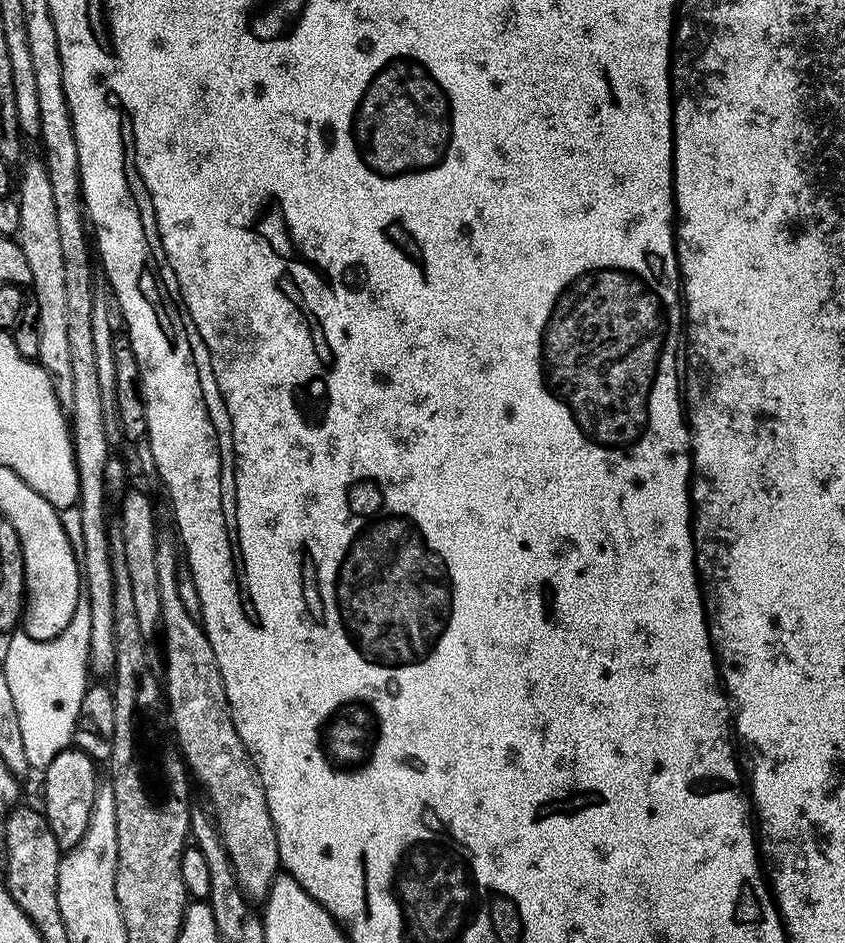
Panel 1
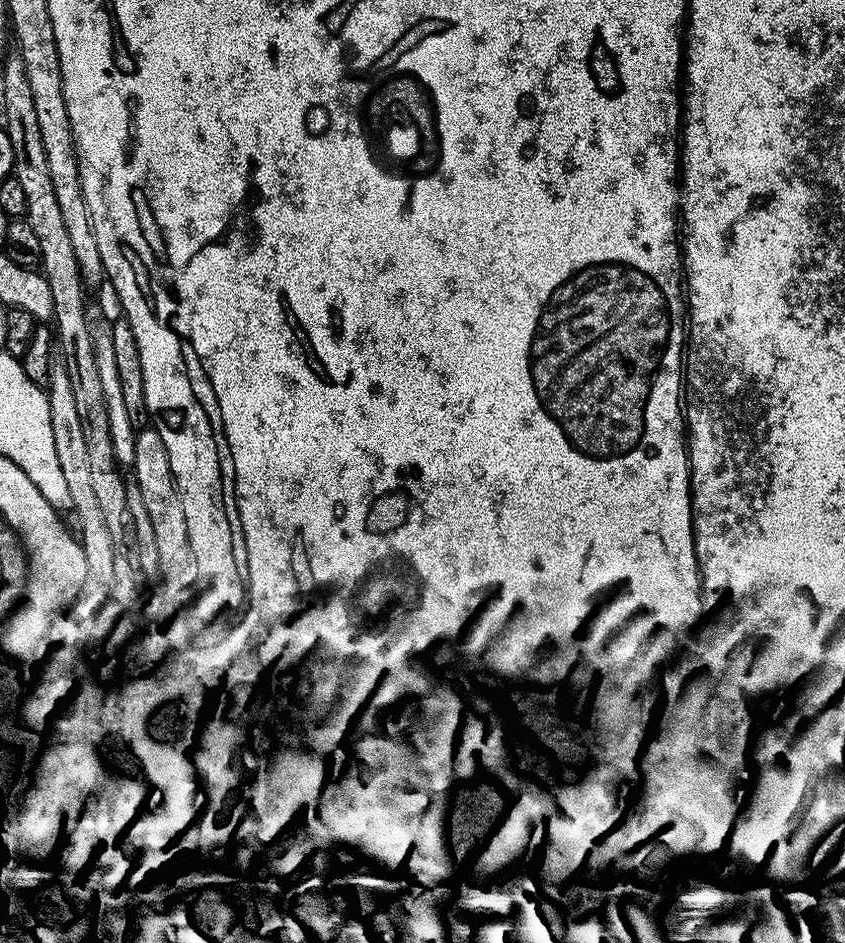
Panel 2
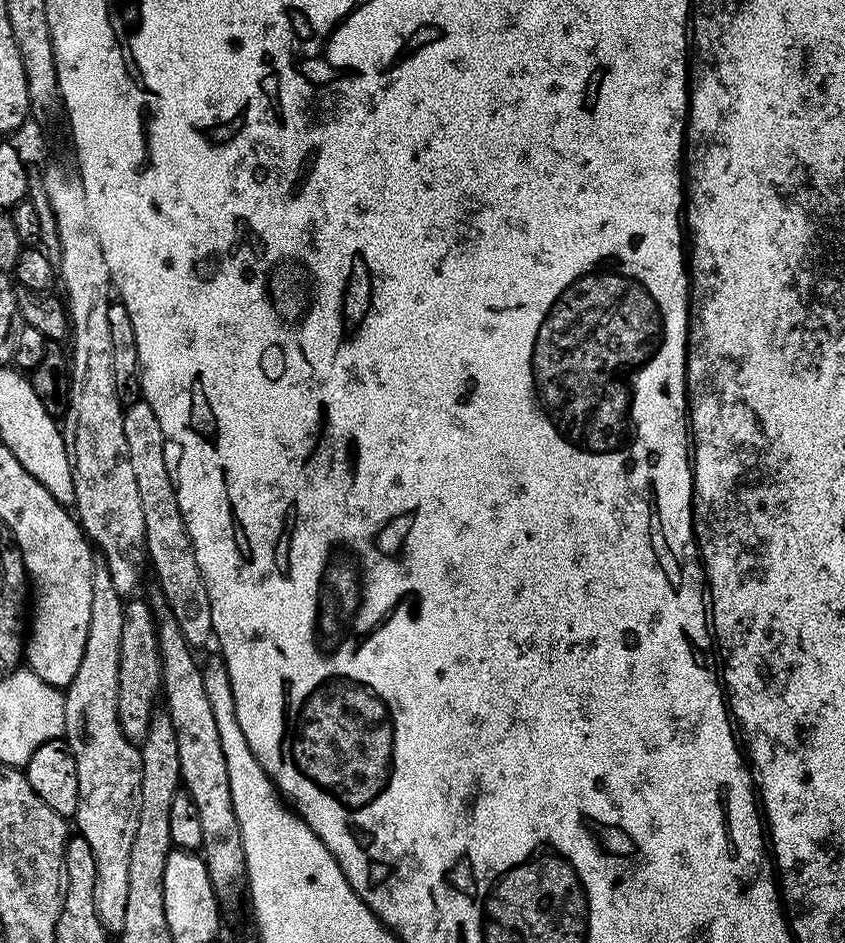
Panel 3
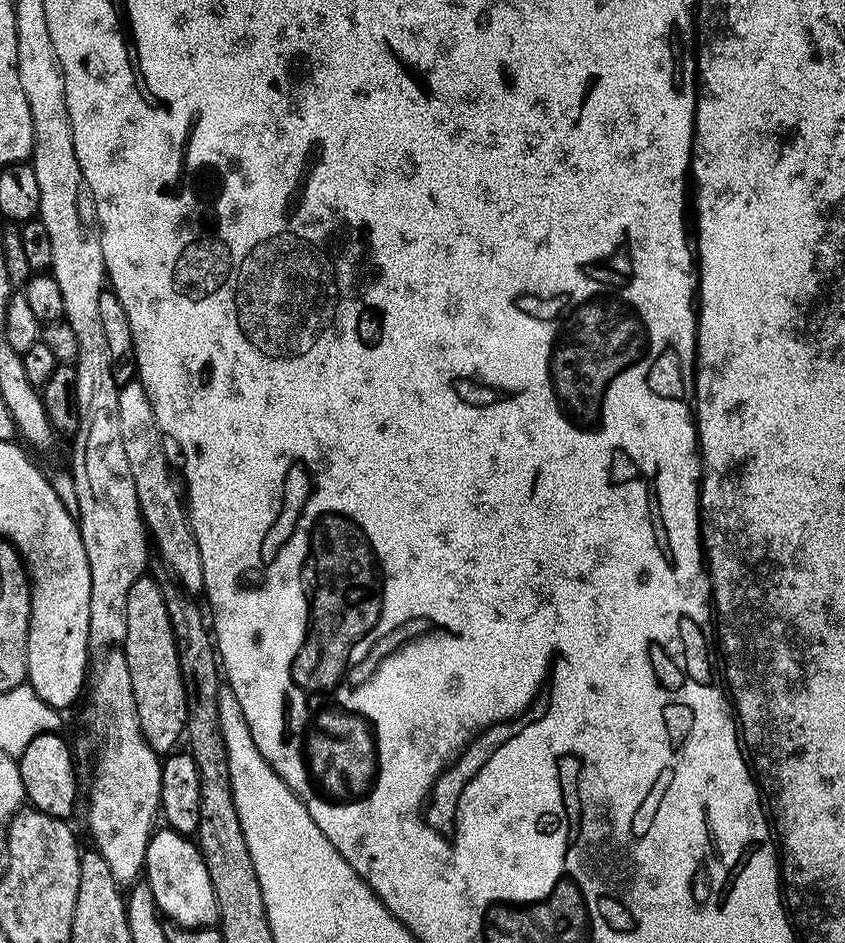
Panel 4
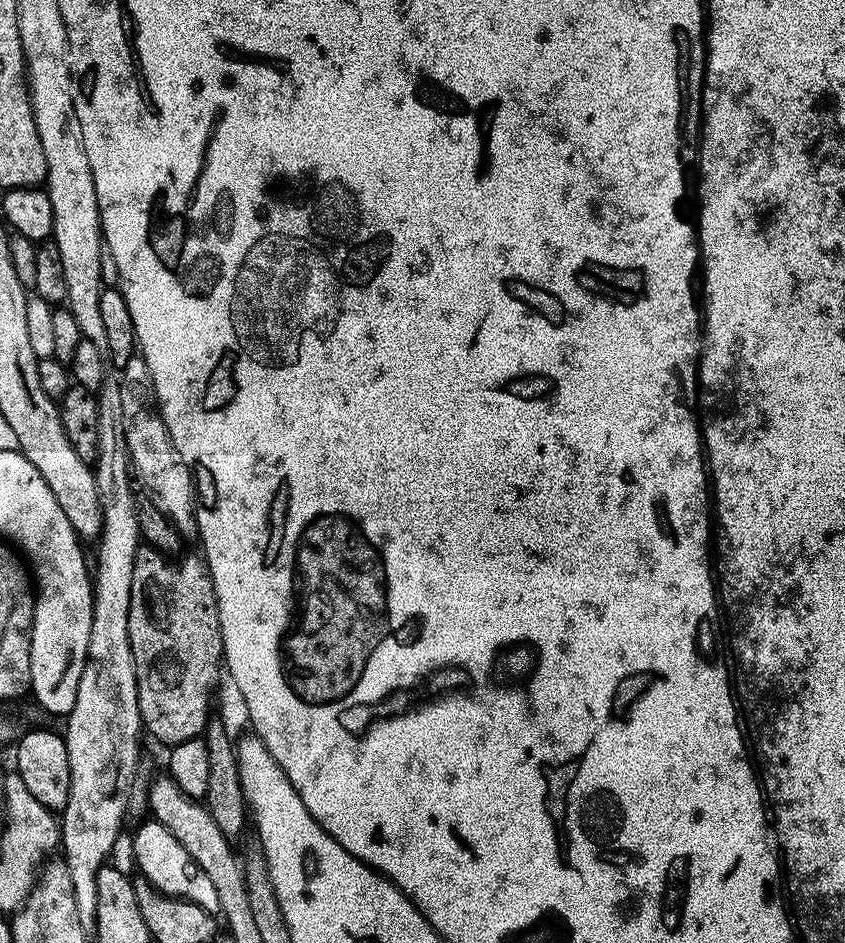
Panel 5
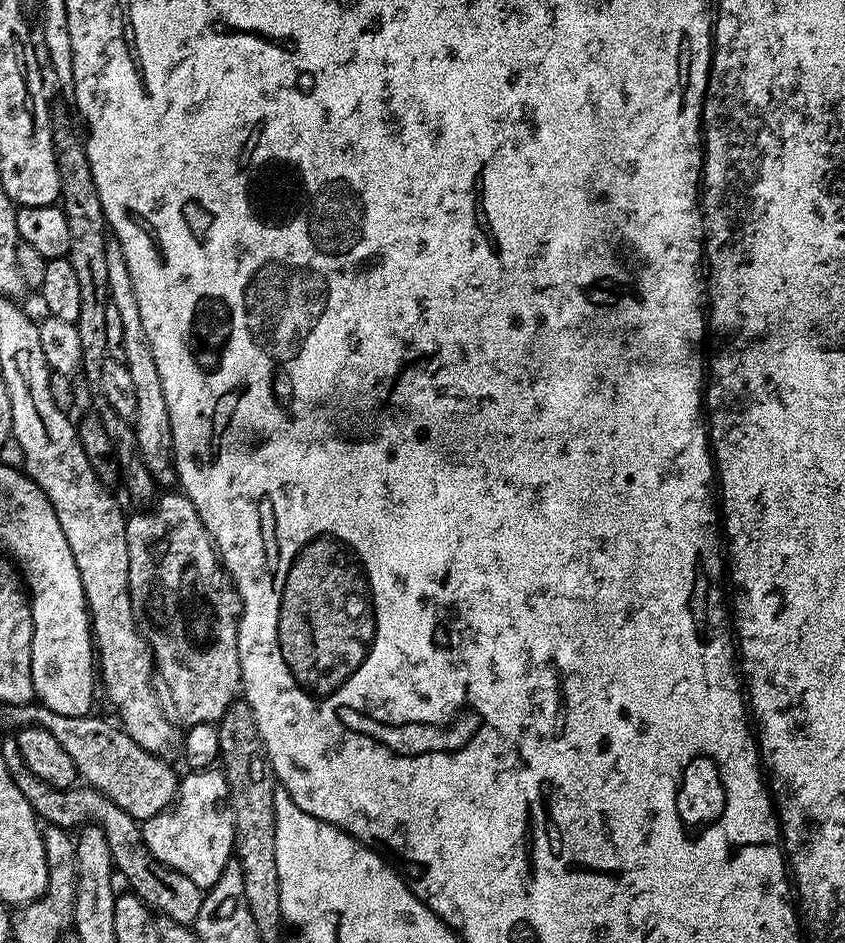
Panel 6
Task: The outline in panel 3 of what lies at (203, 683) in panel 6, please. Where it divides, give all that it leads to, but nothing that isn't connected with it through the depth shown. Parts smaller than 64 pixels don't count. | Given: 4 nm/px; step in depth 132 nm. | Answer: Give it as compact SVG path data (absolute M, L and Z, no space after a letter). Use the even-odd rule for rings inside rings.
M129 599L125 603L122 618L122 650L124 653L120 655L120 669L118 670L118 722L122 726L122 734L126 734L131 744L138 746L150 730L152 713L157 707L158 697L162 692L162 673L160 671L160 643L156 637L156 620L152 616L152 607L148 604L147 599L136 599Z

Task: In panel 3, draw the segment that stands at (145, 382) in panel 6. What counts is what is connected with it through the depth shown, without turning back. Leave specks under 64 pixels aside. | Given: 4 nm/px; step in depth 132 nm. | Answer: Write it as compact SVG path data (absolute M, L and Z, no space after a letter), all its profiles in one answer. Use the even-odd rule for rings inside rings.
M143 398L124 408L124 421L122 430L126 434L126 450L130 450L130 466L134 469L134 479L138 481L138 494L142 498L142 518L146 522L144 531L144 546L146 549L146 560L156 571L155 583L162 590L170 610L176 615L176 621L182 626L184 637L189 642L209 639L212 632L212 619L210 618L210 594L206 594L206 586L202 574L198 570L198 562L194 558L192 543L188 537L188 527L184 525L182 514L178 510L178 498L176 497L176 485L174 483L174 472L168 468L168 456L164 453L166 437L162 425L158 423L158 417L154 410Z

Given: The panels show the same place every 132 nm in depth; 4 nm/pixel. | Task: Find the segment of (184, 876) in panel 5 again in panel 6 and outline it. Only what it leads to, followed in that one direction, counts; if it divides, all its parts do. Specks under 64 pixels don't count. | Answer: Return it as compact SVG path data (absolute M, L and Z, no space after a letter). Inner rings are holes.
M192 770L189 776L179 781L179 795L175 799L174 806L167 811L143 821L142 831L144 841L150 850L150 854L158 862L162 862L167 868L178 870L194 882L202 890L207 890L222 878L226 866L234 856L236 847L236 831L234 830L234 810L230 798L230 786L228 780L220 770Z

